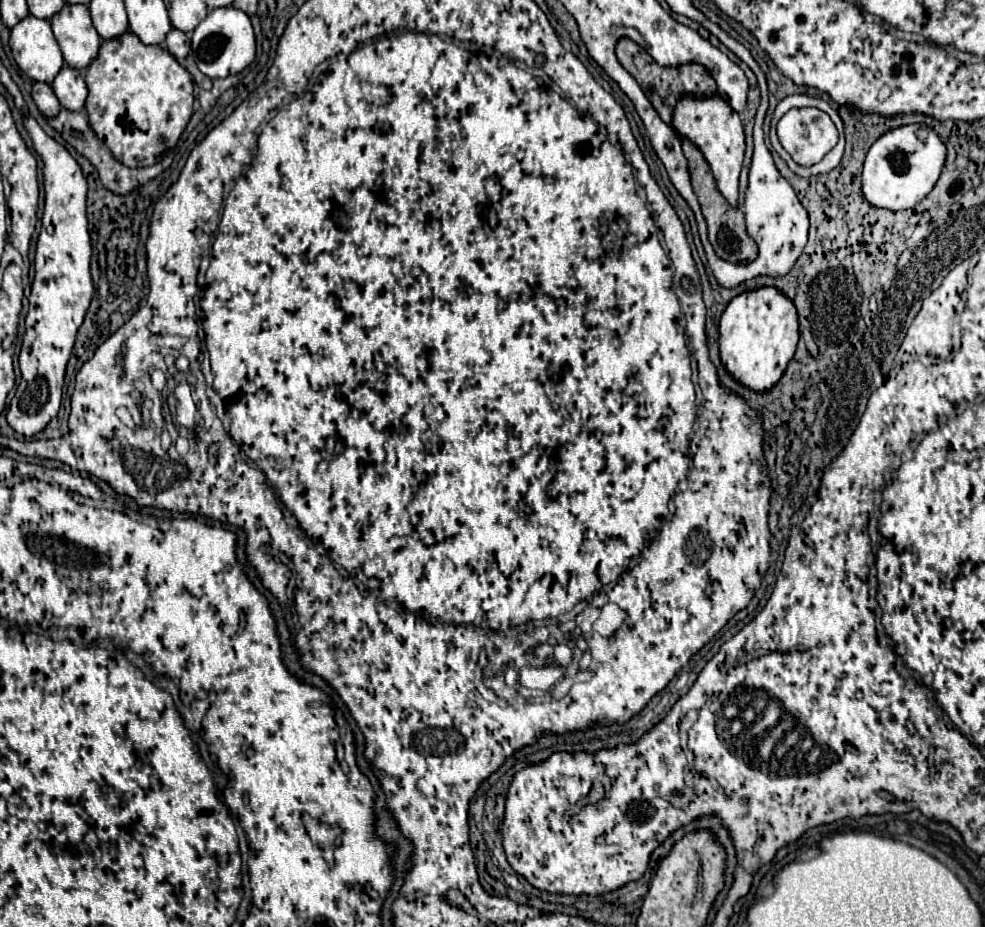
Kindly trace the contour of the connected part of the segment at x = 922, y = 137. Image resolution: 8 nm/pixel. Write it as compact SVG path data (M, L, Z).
M907 125L879 137L869 149L863 165L863 197L869 205L889 211L915 207L935 187L945 163L945 145L929 127Z

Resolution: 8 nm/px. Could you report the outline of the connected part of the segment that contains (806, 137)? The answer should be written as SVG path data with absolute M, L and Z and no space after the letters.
M791 109L787 111L779 125L777 135L783 145L783 149L791 155L791 159L801 167L811 167L819 163L835 145L837 145L837 129L827 113L819 109Z

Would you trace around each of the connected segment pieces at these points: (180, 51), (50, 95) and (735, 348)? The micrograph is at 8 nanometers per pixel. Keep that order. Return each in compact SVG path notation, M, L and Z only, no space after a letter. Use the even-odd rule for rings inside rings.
M171 29L171 33L165 39L165 49L181 63L191 49L191 39L189 39L189 35L179 33L177 29Z
M35 83L31 95L33 95L33 101L35 101L37 109L39 109L47 119L53 119L53 117L59 115L61 105L59 105L59 101L57 101L57 97L55 97L55 93L53 93L53 89L51 89L49 85L39 85L39 83Z
M773 287L737 295L719 321L719 355L729 375L743 387L765 393L783 377L793 359L799 329L795 305Z

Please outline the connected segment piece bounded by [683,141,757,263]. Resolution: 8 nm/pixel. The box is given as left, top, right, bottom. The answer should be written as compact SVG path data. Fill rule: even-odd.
M683 141L683 153L685 153L687 163L689 163L693 191L699 199L703 217L707 221L709 241L711 241L715 253L729 263L749 263L749 261L753 261L757 257L757 245L755 245L755 241L751 241L751 237L747 237L743 213L739 209L731 209L731 205L727 205L727 201L723 201L723 195L715 189L715 179L711 175L711 169L709 169L705 157L699 153L699 149L695 149L695 145L691 145L689 141Z

